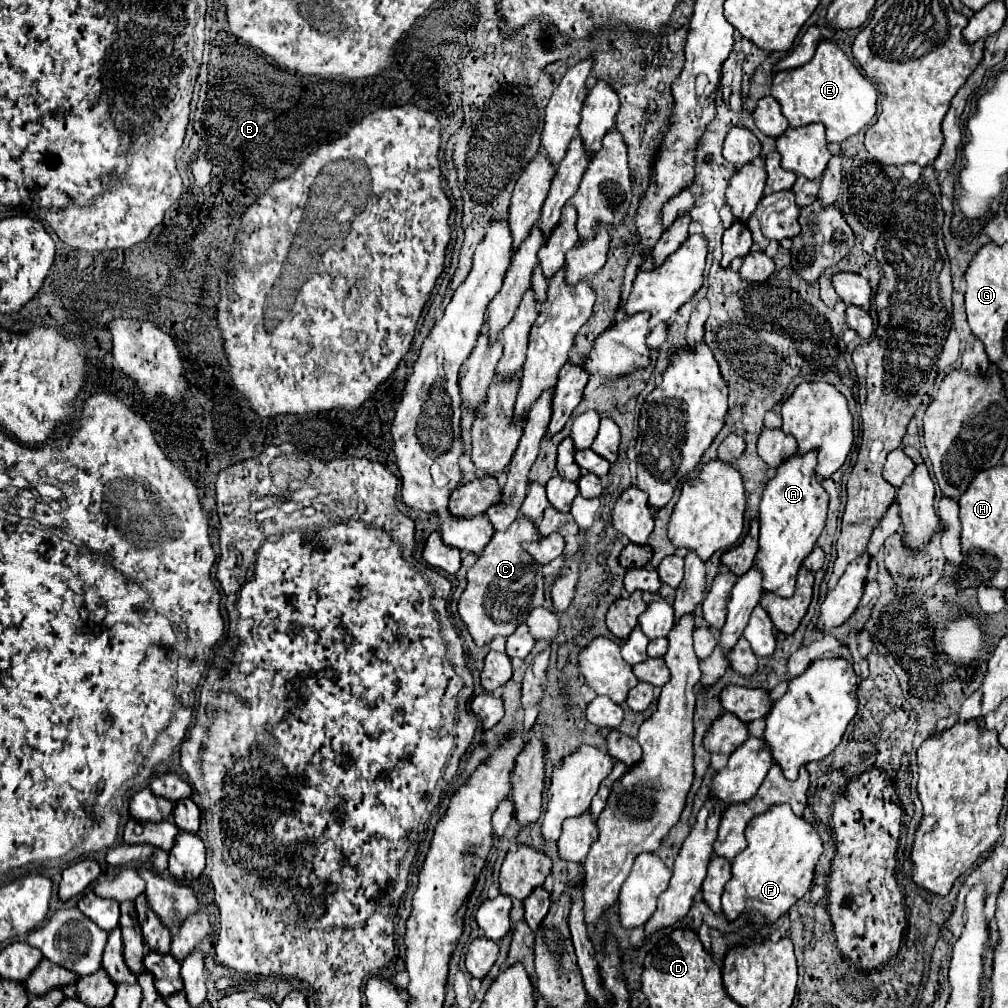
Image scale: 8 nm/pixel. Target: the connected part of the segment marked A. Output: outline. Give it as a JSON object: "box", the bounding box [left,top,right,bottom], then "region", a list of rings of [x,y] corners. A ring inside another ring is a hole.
{"box":[756,449,828,597],"region":[[[816,449],[788,457],[776,475],[766,483],[760,503],[760,549],[756,563],[764,575],[764,591],[780,597],[792,597],[796,585],[796,573],[808,553],[814,549],[818,537],[826,527],[828,493],[816,477]]]}

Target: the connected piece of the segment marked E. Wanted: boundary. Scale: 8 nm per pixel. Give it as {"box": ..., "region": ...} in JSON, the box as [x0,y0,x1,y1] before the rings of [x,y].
{"box":[770,39,878,143],"region":[[[828,39],[818,45],[816,55],[800,69],[776,73],[770,95],[782,105],[782,113],[790,127],[824,123],[828,143],[840,143],[864,129],[876,115],[878,99],[876,87],[856,69],[848,55]]]}

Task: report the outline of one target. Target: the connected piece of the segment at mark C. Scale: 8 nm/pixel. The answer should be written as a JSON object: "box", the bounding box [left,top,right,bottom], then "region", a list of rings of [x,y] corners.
{"box":[458,517,544,647],"region":[[[518,517],[506,531],[496,531],[492,541],[480,553],[474,567],[468,571],[468,585],[458,601],[458,613],[468,627],[476,647],[488,645],[494,637],[510,637],[520,623],[526,621],[528,613],[544,603],[544,575],[542,565],[522,549],[522,543],[538,541],[536,525]]]}

